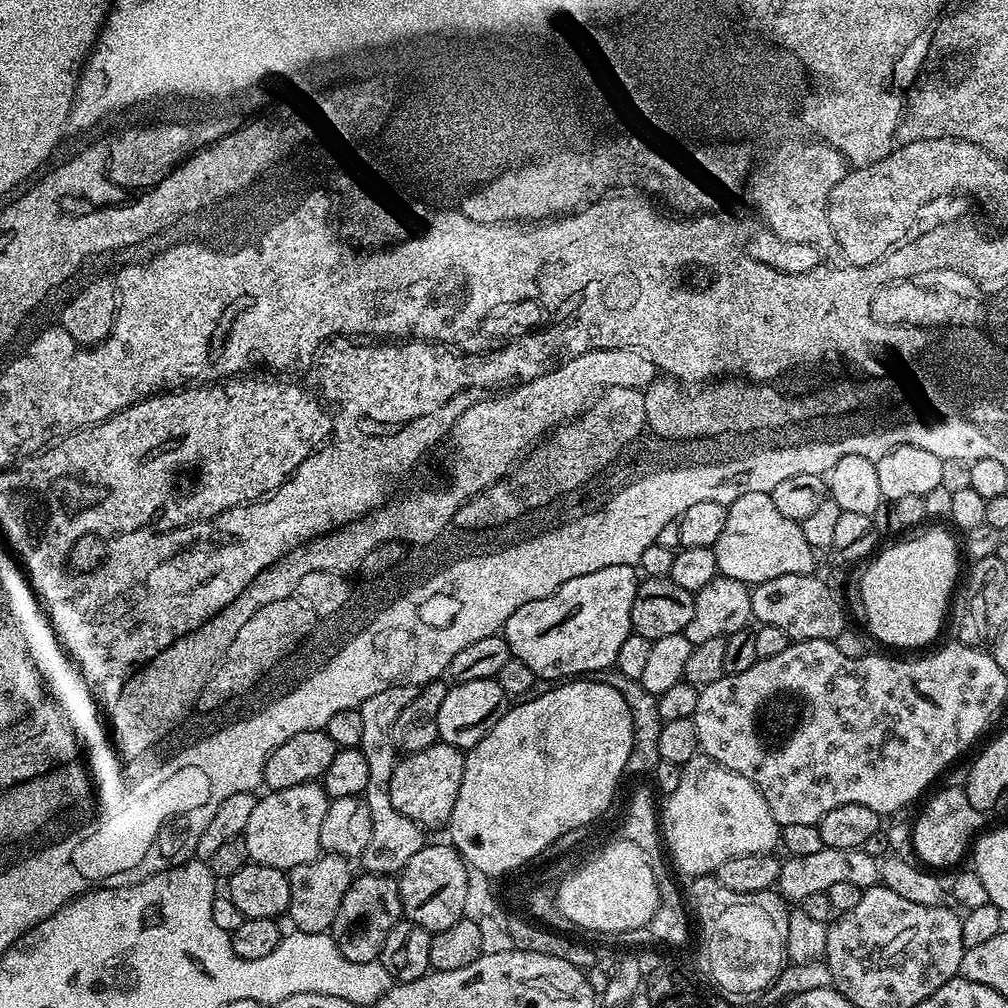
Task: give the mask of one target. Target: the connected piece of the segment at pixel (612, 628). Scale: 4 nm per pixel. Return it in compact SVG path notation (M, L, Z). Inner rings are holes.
M633 565L604 566L571 578L546 598L526 602L526 606L510 614L502 629L511 655L524 662L536 678L552 680L548 682L611 669L622 642L633 635L631 611L637 583L638 572Z

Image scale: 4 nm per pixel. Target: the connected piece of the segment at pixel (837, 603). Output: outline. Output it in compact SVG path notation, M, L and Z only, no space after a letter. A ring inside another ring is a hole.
M782 574L782 578L770 578L765 584L755 585L751 597L755 615L760 615L760 624L787 626L793 633L800 632L796 634L805 640L835 641L849 623L843 599L830 590L825 577L820 574Z

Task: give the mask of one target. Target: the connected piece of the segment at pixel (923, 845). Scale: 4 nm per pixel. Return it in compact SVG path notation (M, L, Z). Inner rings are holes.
M963 787L944 788L941 792L935 792L927 797L928 805L921 810L920 817L915 817L912 826L915 859L932 870L952 867L955 869L955 864L963 856L965 859L969 855L974 841L985 831L986 816L974 806L970 806L970 798L966 798Z

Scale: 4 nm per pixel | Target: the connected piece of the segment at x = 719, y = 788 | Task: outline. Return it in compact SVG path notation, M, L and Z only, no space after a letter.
M698 754L693 760L683 764L679 785L664 801L662 840L666 845L666 852L672 855L677 870L688 876L687 878L715 873L716 868L722 866L722 862L726 862L726 858L772 852L780 844L782 825L774 818L772 808L756 784L742 774L722 766L718 761L711 760L709 756Z

